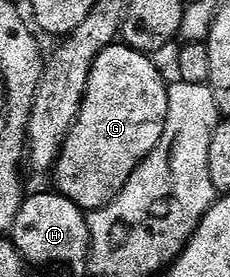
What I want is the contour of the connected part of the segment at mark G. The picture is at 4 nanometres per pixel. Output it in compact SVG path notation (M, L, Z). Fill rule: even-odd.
M116 43L110 45L105 51L101 51L101 55L97 55L97 63L93 63L93 71L89 75L89 87L85 91L85 99L81 103L81 111L77 115L77 119L73 123L69 135L65 139L63 149L59 153L59 159L56 161L53 170L53 176L55 176L54 188L84 211L105 209L109 203L113 203L113 199L117 199L117 195L123 190L125 183L129 183L133 171L137 171L142 161L155 150L157 143L161 139L161 135L165 131L165 119L169 115L168 82L166 80L163 81L158 67L151 61L154 60L148 54L138 53L137 51L133 51L128 45Z

